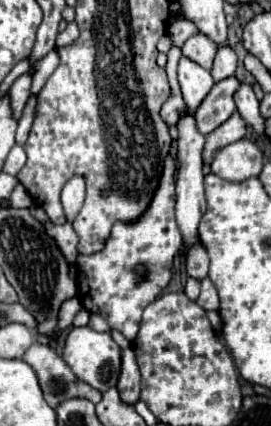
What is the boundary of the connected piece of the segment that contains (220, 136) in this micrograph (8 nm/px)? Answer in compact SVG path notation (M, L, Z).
M236 111L228 121L224 121L218 129L214 129L208 137L206 137L206 147L204 147L204 163L210 163L212 157L226 145L242 139L246 135L246 123L240 117L240 113Z

